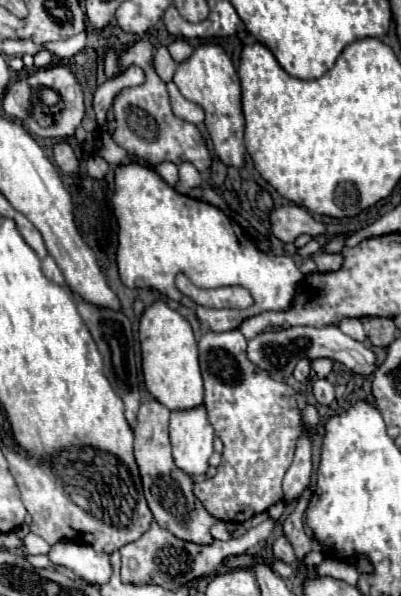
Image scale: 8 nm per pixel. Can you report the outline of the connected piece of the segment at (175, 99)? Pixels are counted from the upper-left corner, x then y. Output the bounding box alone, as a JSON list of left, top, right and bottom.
[167,81,203,125]

